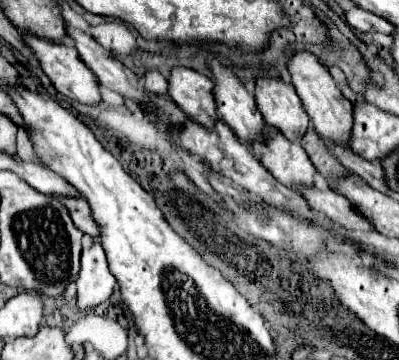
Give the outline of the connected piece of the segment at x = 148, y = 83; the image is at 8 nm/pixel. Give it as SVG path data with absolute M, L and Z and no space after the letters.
M149 70L149 72L145 74L145 88L147 88L149 92L157 94L157 96L169 98L169 94L167 94L169 84L167 84L167 80L165 80L157 70Z

